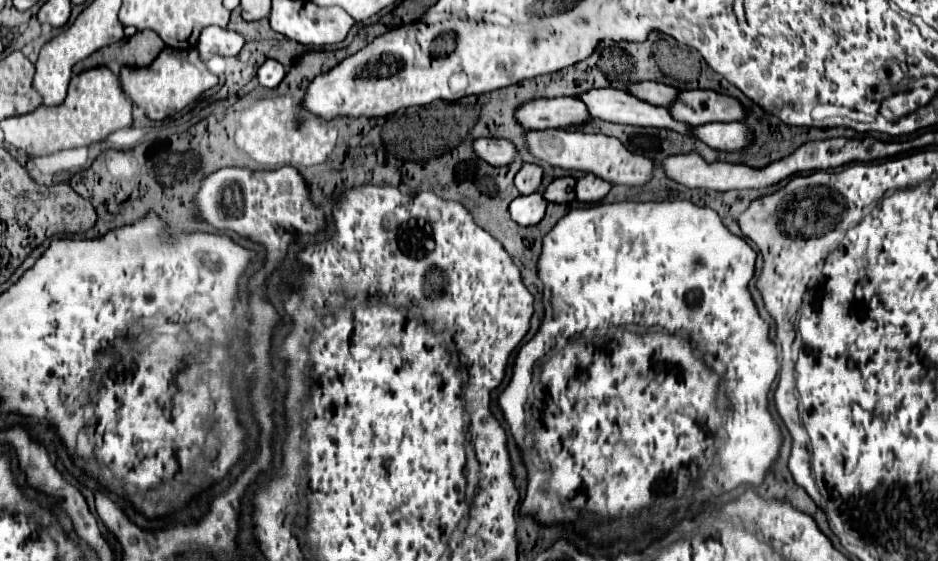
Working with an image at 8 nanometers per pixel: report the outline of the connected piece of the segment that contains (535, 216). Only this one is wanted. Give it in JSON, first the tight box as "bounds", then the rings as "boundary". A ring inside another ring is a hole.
{"bounds":[509,192,547,226],"boundary":[[[533,192],[529,196],[517,196],[511,202],[509,212],[511,212],[511,218],[517,224],[521,224],[521,226],[535,226],[545,216],[545,206],[547,206],[547,202],[545,202],[543,194]]]}

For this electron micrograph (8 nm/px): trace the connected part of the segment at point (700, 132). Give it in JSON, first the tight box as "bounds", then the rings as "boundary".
{"bounds":[693,122,753,152],"boundary":[[[713,122],[695,126],[693,136],[715,150],[727,150],[727,152],[745,150],[753,142],[749,138],[749,126],[745,126],[745,122],[729,122],[729,124]]]}

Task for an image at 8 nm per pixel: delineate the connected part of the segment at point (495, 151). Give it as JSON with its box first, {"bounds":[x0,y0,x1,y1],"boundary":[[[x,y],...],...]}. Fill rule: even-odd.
{"bounds":[473,138,517,166],"boundary":[[[479,138],[473,144],[477,156],[491,166],[507,166],[513,162],[517,148],[507,138]]]}

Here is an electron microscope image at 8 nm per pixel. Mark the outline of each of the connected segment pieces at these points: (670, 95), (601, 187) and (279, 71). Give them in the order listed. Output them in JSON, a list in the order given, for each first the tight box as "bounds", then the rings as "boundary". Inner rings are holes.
[{"bounds":[629,82,679,106],"boundary":[[[637,82],[637,84],[631,84],[629,92],[655,106],[671,106],[673,98],[677,98],[679,94],[677,88],[659,84],[659,82]]]},{"bounds":[577,174,611,202],"boundary":[[[585,174],[583,178],[577,180],[577,200],[581,202],[599,202],[603,200],[611,190],[611,184],[595,174]]]},{"bounds":[257,60,285,88],"boundary":[[[277,60],[265,62],[265,64],[259,68],[259,72],[257,72],[257,80],[259,80],[259,84],[265,86],[265,88],[275,88],[275,86],[279,86],[279,82],[283,80],[283,76],[285,76],[285,70],[283,70],[283,66],[281,66]]]}]

